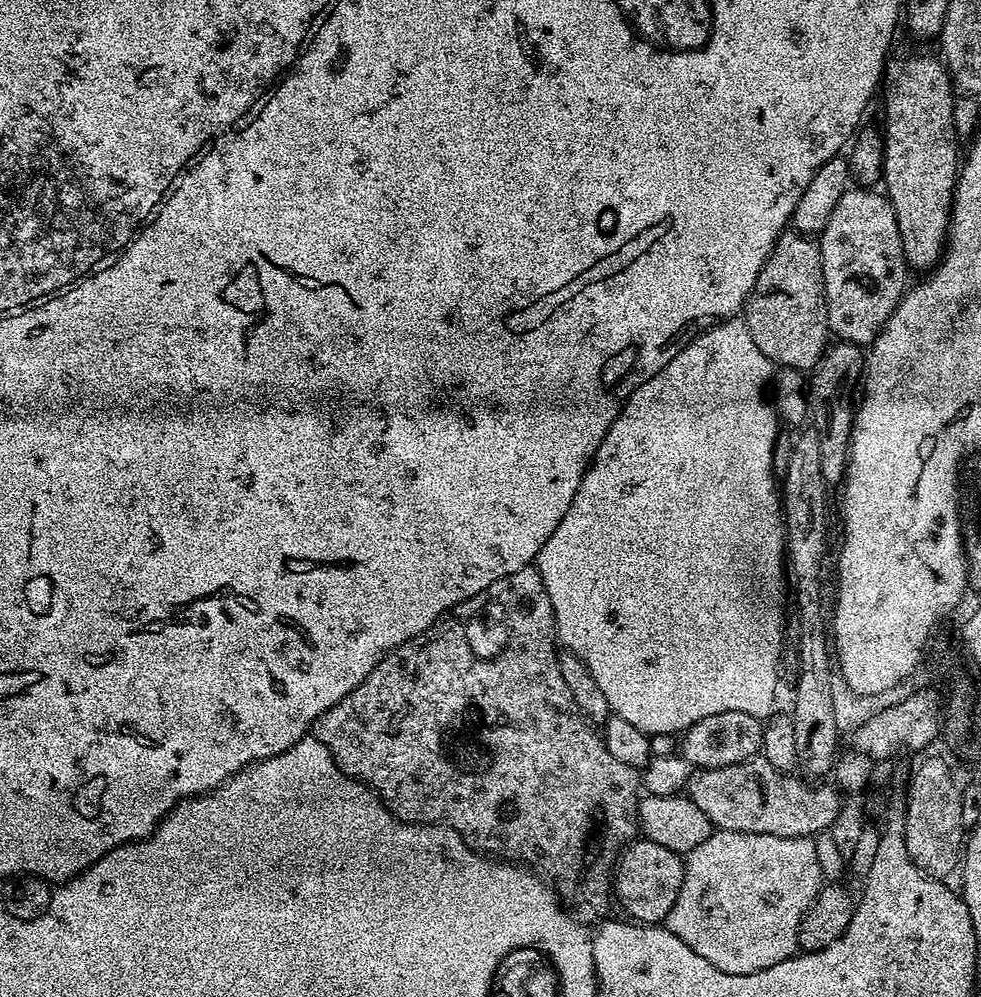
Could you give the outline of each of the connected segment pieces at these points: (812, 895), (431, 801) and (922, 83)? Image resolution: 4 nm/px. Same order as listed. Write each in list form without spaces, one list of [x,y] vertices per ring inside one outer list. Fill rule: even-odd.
[[[714,830],[706,838],[706,842],[702,842],[702,846],[687,853],[684,860],[682,890],[678,894],[670,914],[662,921],[663,927],[668,928],[670,934],[682,938],[682,942],[686,942],[686,946],[690,946],[690,950],[694,950],[694,954],[702,954],[702,958],[706,958],[706,962],[710,962],[710,966],[714,966],[726,974],[758,974],[758,970],[770,970],[770,966],[778,966],[778,962],[786,962],[791,956],[797,955],[798,930],[802,926],[802,918],[816,901],[816,896],[822,887],[820,856],[816,853],[816,842],[815,839],[807,836],[778,838],[774,834],[742,834],[741,832]]]
[[[534,566],[514,570],[514,574],[498,578],[498,582],[474,594],[474,598],[448,609],[441,619],[435,620],[422,634],[406,641],[394,651],[387,652],[374,666],[374,670],[370,670],[370,674],[366,674],[366,678],[354,686],[346,698],[342,698],[342,702],[330,706],[330,710],[316,719],[310,732],[318,742],[322,742],[322,746],[326,746],[341,772],[359,780],[361,784],[367,784],[396,819],[403,820],[405,824],[443,826],[459,836],[475,852],[489,858],[499,857],[504,862],[527,865],[529,869],[544,876],[550,874],[550,884],[557,897],[569,909],[577,908],[572,910],[580,913],[591,910],[596,896],[604,896],[607,892],[609,895],[614,884],[614,865],[625,845],[637,839],[642,776],[637,769],[616,761],[610,755],[610,750],[606,750],[603,739],[588,729],[591,727],[576,711],[570,690],[566,682],[562,682],[560,656],[556,648],[558,641],[554,610],[544,589],[542,574]]]
[[[932,56],[889,59],[882,77],[882,96],[883,92],[882,188],[894,206],[894,218],[898,218],[898,234],[902,234],[902,250],[909,269],[927,269],[928,260],[936,262],[943,257],[950,235],[958,175],[957,97],[947,68]]]

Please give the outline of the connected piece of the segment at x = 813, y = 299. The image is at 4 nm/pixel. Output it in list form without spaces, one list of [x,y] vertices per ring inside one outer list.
[[[785,230],[778,238],[774,250],[766,258],[762,270],[758,274],[758,282],[754,282],[754,290],[742,309],[742,319],[754,346],[773,365],[784,370],[795,370],[801,374],[812,370],[823,358],[825,349],[830,344],[828,327],[828,307],[824,297],[824,275],[820,261],[820,245],[813,237],[803,232]]]

